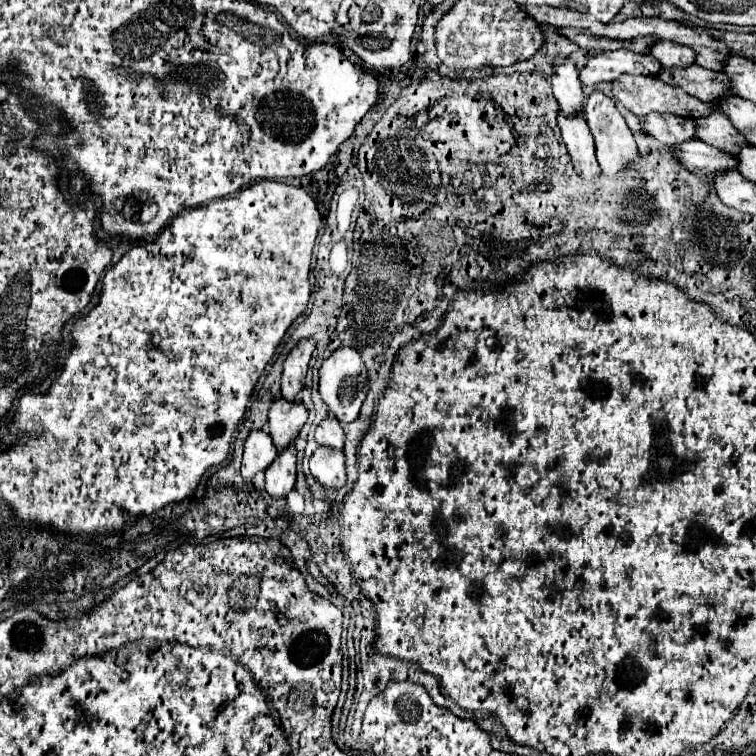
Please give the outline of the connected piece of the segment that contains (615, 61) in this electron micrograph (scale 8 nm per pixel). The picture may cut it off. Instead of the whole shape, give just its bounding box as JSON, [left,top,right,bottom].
[581,49,659,85]

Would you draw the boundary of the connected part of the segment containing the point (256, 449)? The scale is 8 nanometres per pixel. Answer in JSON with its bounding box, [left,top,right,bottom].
[241,429,277,481]

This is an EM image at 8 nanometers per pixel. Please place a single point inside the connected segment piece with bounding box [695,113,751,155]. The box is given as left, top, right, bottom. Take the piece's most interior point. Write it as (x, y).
(716, 131)

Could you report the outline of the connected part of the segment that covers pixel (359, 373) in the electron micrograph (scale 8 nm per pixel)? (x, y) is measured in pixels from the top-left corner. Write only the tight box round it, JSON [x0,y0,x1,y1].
[319,347,369,425]

